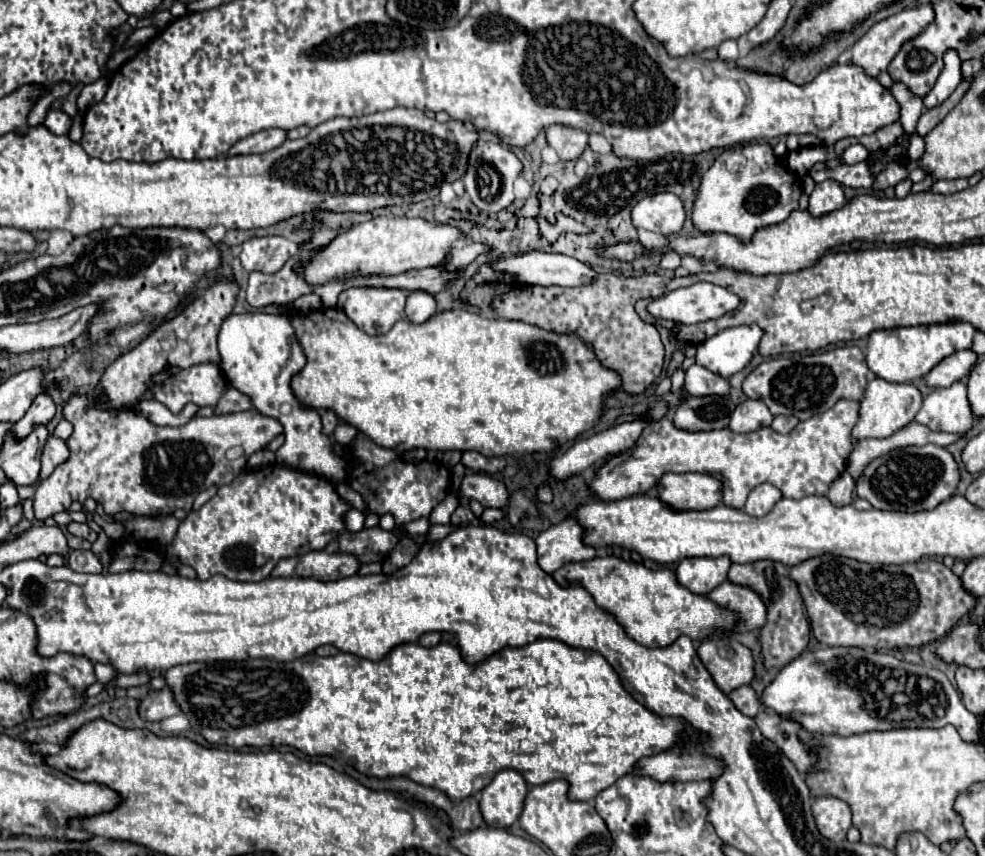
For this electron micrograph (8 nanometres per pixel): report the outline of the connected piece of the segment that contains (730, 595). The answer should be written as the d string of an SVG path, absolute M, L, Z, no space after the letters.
M724 581L720 587L708 593L708 599L722 607L734 609L740 615L740 623L736 625L738 631L748 631L766 625L766 603L750 587Z

